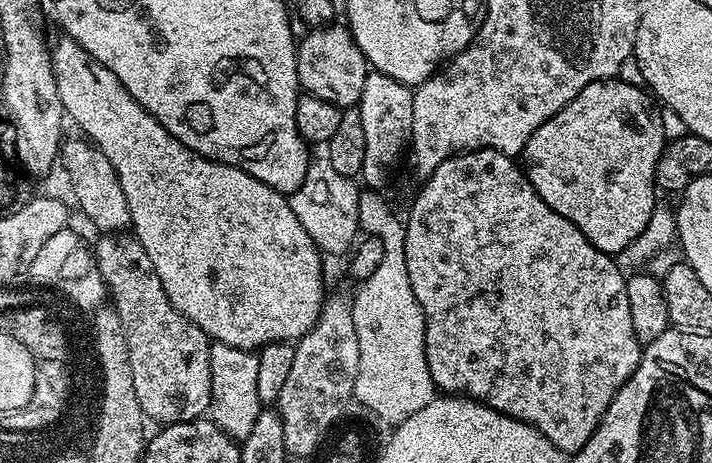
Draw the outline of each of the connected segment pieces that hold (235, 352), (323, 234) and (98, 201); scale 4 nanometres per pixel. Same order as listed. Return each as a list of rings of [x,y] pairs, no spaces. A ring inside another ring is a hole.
[[[213,343],[210,347],[210,374],[212,375],[210,418],[232,440],[242,442],[253,429],[262,407],[258,398],[258,355],[246,348]]]
[[[320,158],[309,163],[302,186],[298,186],[298,190],[291,193],[290,203],[294,218],[302,222],[302,230],[310,234],[321,253],[328,255],[329,252],[332,256],[340,256],[357,243],[358,233],[361,231],[358,216],[361,189],[356,188],[356,184],[357,181],[353,177],[338,174],[338,170],[330,166],[327,158]]]
[[[65,139],[60,146],[59,163],[68,171],[68,180],[72,183],[72,196],[76,204],[88,215],[88,220],[100,234],[124,234],[132,227],[130,206],[126,202],[126,194],[122,194],[122,182],[118,182],[118,174],[114,166],[110,166],[110,158],[102,154],[95,143],[87,139]]]

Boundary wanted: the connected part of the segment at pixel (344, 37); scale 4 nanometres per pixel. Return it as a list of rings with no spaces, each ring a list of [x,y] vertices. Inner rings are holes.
[[[339,22],[316,26],[309,32],[312,33],[305,40],[301,39],[296,49],[296,69],[301,89],[307,95],[322,98],[322,102],[330,102],[342,110],[357,107],[370,71],[358,42],[354,42],[352,33]]]

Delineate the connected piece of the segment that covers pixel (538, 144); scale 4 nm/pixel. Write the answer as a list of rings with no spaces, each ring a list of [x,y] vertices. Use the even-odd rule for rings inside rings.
[[[619,78],[590,82],[590,86],[530,134],[522,153],[524,174],[542,202],[574,222],[593,246],[609,254],[618,254],[630,246],[646,230],[650,214],[658,207],[656,167],[666,147],[666,135],[664,120],[656,116],[652,104],[653,97],[644,88],[630,86]]]

